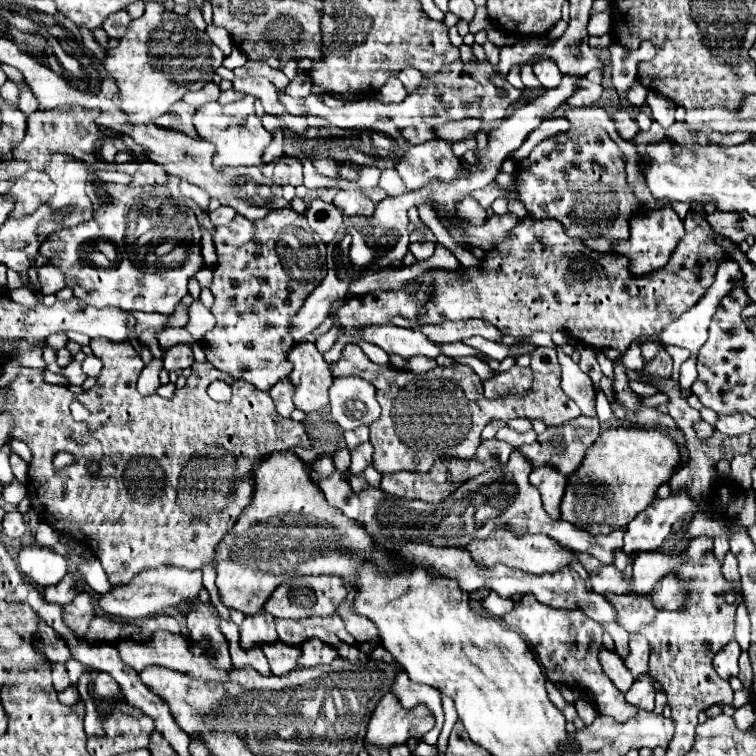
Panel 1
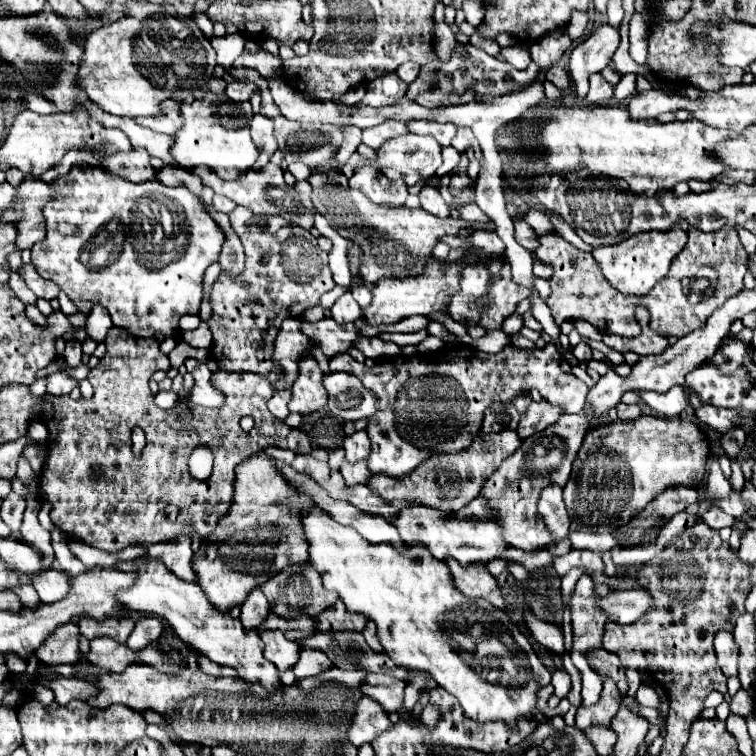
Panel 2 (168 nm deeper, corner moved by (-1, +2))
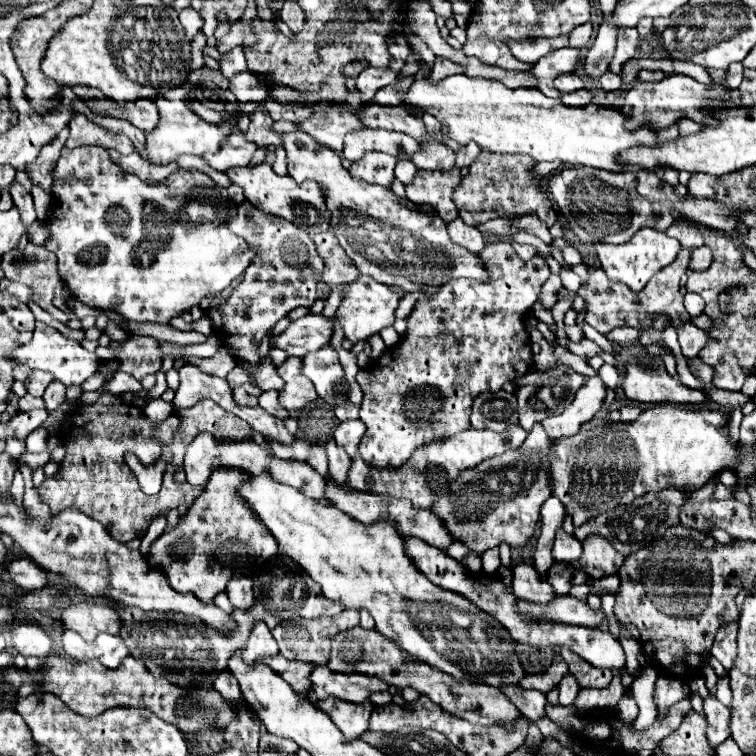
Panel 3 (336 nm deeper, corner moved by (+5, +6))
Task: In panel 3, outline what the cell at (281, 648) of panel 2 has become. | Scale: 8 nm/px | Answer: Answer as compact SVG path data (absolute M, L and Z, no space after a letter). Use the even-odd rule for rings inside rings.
M256 622L250 632L250 640L242 650L242 660L246 664L252 664L260 656L272 656L272 654L278 654L278 644L272 638L270 628L264 622Z

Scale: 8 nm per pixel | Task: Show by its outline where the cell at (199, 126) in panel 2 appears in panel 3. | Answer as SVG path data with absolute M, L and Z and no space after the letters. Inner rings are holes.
M172 88L172 90L164 90L154 96L154 104L158 108L160 120L158 120L158 126L150 134L146 134L146 146L140 152L148 160L152 158L154 164L170 164L180 154L204 156L208 152L216 152L216 150L220 150L222 138L226 138L230 134L228 122L210 124L210 122L202 120L200 116L196 116L188 108L188 104L182 100L182 92L184 92L184 88Z

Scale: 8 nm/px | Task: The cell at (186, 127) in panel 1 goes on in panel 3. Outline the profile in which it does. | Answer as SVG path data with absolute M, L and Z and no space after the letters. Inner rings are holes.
M150 100L122 104L112 110L112 116L130 122L132 126L140 128L142 132L152 132L152 128L156 128L156 124L158 124L158 110L156 110L154 102L150 102Z

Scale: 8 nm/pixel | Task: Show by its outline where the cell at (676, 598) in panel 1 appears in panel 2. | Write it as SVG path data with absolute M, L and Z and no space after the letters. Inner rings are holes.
M630 588L630 590L614 590L606 598L602 598L602 608L610 612L610 620L618 624L632 624L646 612L650 612L652 596L646 588Z

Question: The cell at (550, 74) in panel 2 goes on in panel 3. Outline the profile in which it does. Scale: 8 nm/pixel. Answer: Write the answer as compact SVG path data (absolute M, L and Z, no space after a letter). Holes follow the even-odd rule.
M572 74L572 76L558 76L558 78L554 80L554 86L556 86L560 92L568 94L568 92L576 92L576 90L586 88L586 82L584 82L584 78L582 78L580 74Z

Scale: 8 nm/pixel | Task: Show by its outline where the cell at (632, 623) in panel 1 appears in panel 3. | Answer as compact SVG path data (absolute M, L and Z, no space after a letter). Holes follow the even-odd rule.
M518 564L512 574L512 592L518 598L534 600L534 602L548 602L554 598L554 592L548 580L536 580L530 564Z

